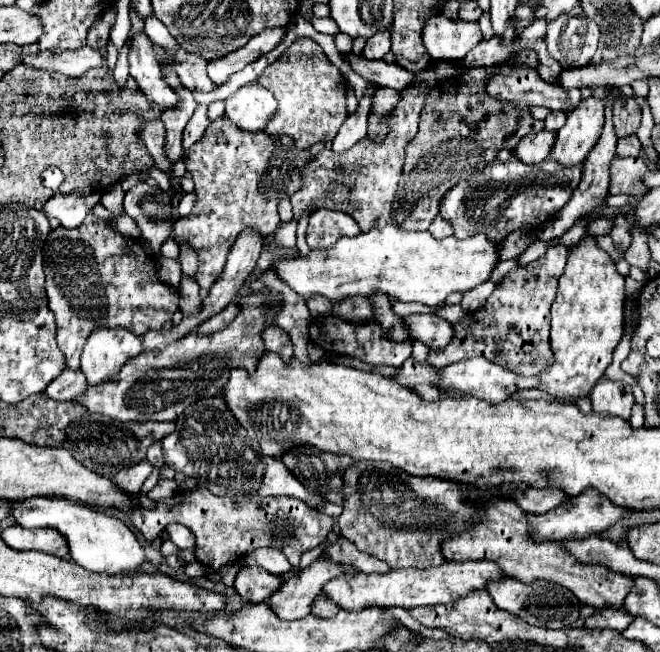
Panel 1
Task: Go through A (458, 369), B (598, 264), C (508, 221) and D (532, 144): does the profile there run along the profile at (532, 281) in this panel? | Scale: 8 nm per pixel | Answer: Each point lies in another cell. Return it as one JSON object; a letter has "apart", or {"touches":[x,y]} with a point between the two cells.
{"A":{"touches":[486,358]},"B":{"touches":[550,315]},"C":"apart","D":"apart"}

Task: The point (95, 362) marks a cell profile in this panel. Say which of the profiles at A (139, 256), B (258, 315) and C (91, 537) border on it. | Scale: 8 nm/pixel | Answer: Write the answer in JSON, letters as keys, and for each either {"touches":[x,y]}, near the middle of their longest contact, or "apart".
{"A":{"touches":[104,326]},"B":{"touches":[118,370]},"C":"apart"}

